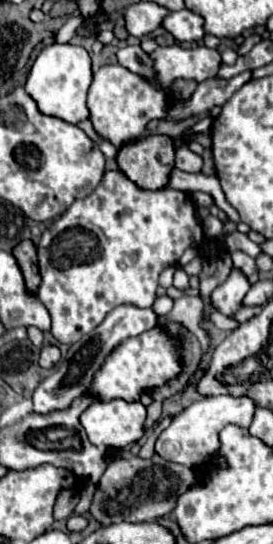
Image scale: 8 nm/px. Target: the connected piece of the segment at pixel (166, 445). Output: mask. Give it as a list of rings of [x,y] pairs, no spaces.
[[[220,394],[220,396],[206,396],[186,410],[182,410],[178,416],[174,416],[170,428],[166,428],[158,440],[156,440],[156,452],[170,462],[184,464],[188,468],[198,466],[198,462],[206,462],[214,450],[218,450],[218,430],[228,424],[238,424],[238,426],[250,426],[252,416],[254,416],[256,404],[248,396],[230,396],[230,394]]]

